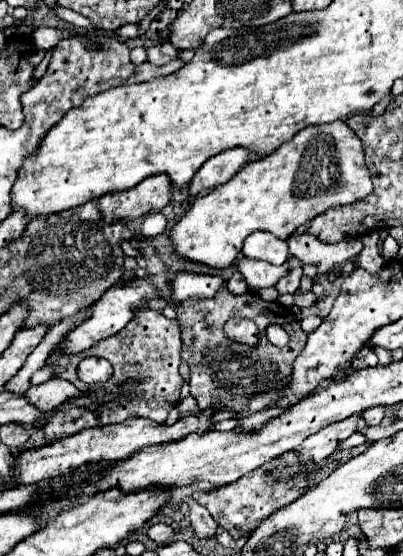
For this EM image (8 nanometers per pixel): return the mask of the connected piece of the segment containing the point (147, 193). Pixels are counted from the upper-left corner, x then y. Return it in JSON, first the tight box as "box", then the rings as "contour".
{"box":[100,173,172,221],"contour":[[[160,173],[156,177],[146,177],[136,189],[128,189],[128,193],[108,193],[108,197],[100,197],[100,211],[104,221],[134,221],[142,215],[148,215],[152,211],[164,209],[172,199],[172,183],[168,181],[168,175]]]}

